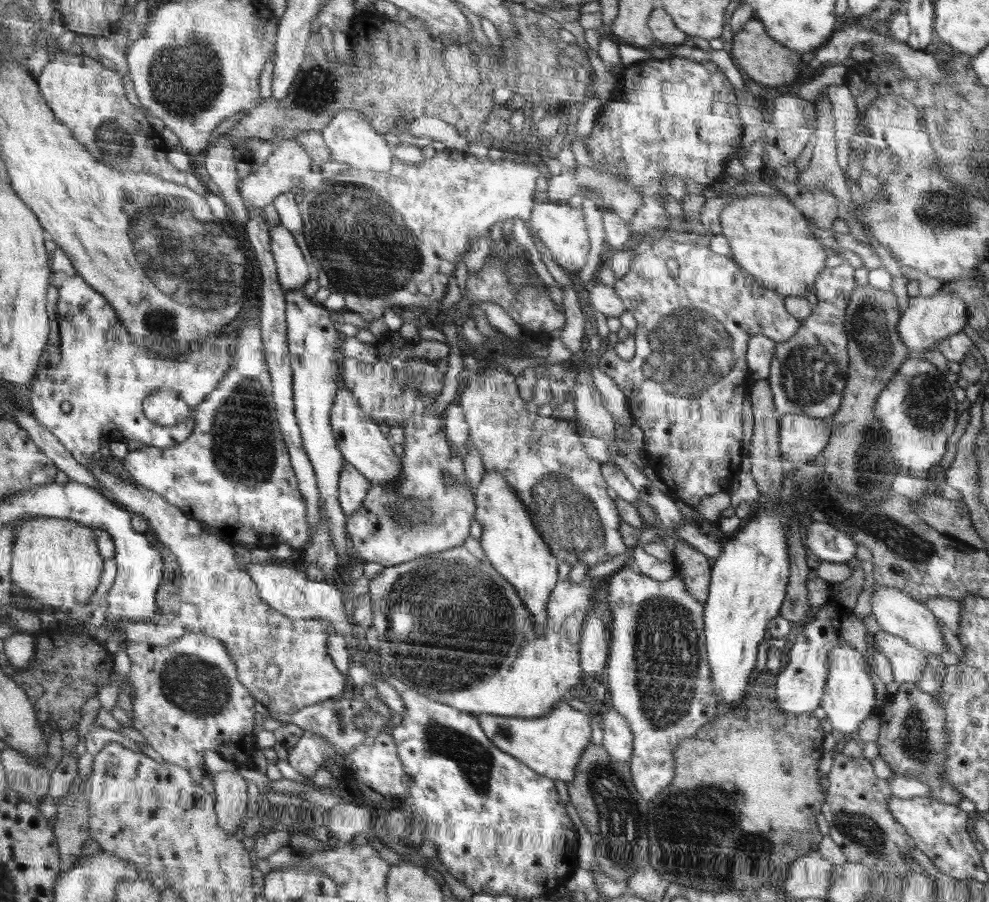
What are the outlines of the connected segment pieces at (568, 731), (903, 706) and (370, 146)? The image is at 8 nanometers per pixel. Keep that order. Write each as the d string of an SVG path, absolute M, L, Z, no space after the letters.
M565 700L554 707L550 714L538 718L483 714L478 719L482 730L505 753L524 761L542 776L567 784L574 782L576 766L590 743L590 720L586 714L570 708Z
M899 683L889 691L888 702L877 709L881 719L878 740L879 755L888 763L894 773L909 776L930 785L930 797L943 803L957 804L964 798L962 793L943 781L947 744L951 739L945 732L944 709L936 696L923 692L916 683Z
M341 111L332 117L331 123L319 134L332 153L332 161L348 164L350 169L388 172L392 168L392 152L382 135L376 134L376 129L370 126L367 118L357 111Z

